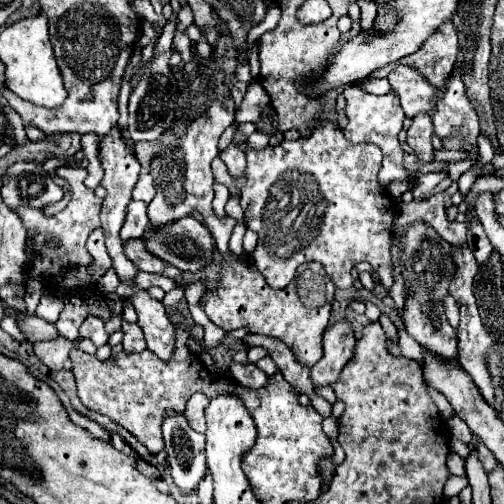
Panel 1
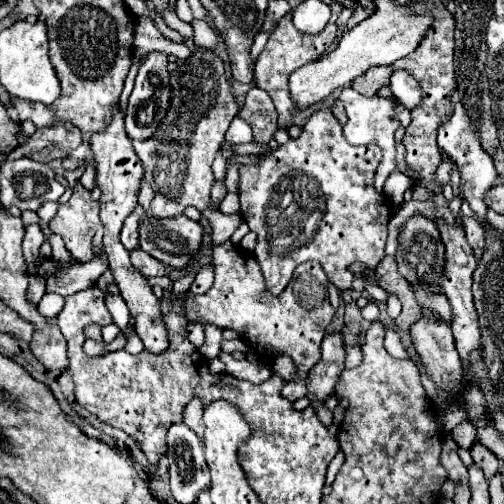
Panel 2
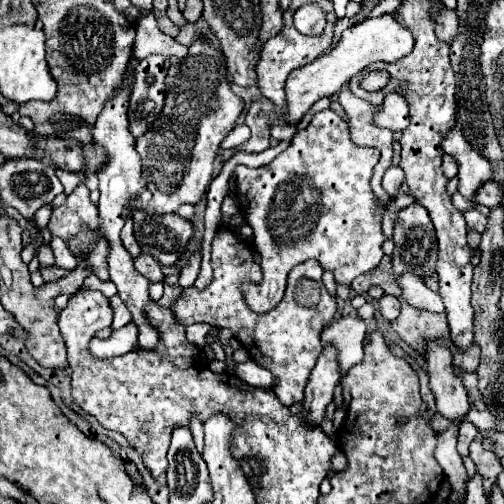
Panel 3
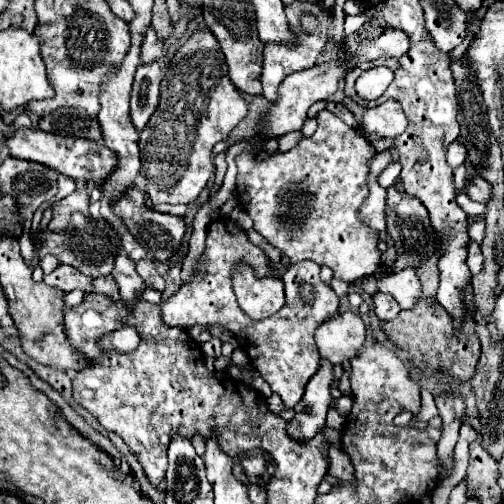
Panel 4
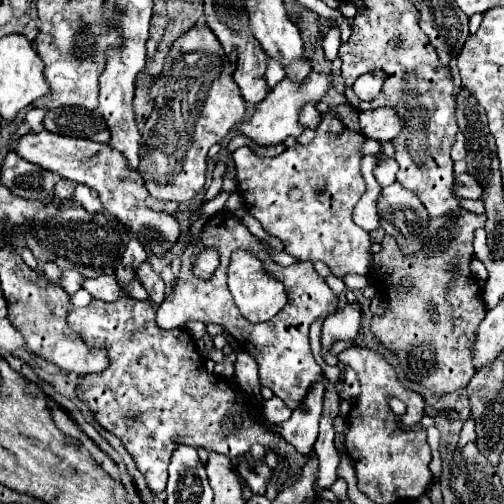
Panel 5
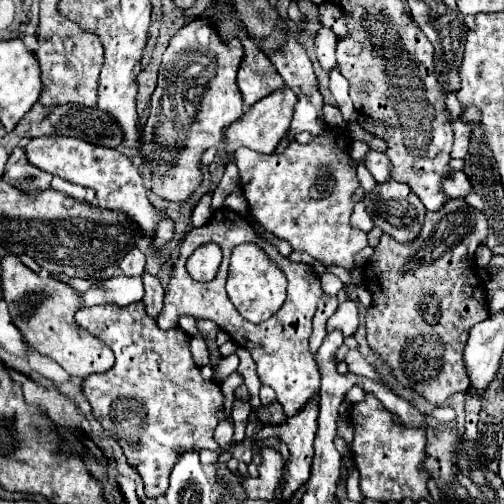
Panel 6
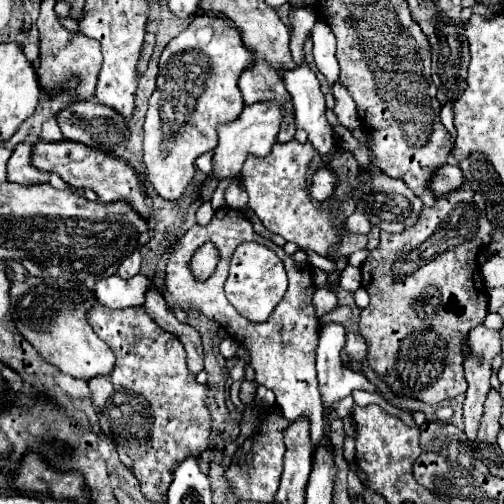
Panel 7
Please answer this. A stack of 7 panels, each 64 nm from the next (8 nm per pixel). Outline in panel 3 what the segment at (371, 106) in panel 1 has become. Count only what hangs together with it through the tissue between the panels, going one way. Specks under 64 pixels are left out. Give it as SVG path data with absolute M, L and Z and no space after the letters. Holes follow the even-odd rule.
M344 88L338 96L342 108L348 114L348 128L352 142L358 146L376 146L382 152L372 176L372 190L378 196L380 204L387 206L390 196L382 187L384 172L392 166L392 130L378 128L374 124L374 116L382 110L382 104L370 104L354 96L348 88Z

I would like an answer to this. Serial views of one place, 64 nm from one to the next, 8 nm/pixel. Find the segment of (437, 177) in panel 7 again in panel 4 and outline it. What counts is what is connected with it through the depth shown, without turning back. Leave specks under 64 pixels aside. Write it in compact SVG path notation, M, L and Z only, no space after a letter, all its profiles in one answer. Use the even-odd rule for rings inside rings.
M472 178L468 184L466 184L468 188L466 188L466 194L472 198L472 200L476 200L476 202L484 202L484 204L488 204L488 200L492 198L492 186L484 180L484 178Z

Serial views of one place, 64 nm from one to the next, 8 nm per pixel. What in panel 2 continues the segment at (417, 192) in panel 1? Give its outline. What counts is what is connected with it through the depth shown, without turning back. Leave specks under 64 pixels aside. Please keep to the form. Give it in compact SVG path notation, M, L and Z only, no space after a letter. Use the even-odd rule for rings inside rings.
M443 160L438 166L438 170L436 170L436 174L434 174L434 180L436 180L436 184L448 184L450 182L450 173L452 170L452 165L449 164L447 160Z

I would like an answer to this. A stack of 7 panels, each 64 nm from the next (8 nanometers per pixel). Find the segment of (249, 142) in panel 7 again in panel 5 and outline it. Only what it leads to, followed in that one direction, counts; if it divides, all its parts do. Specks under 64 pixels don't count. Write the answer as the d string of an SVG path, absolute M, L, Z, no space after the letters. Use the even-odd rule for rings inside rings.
M312 70L302 82L292 80L292 78L284 78L280 84L276 84L276 88L258 104L256 112L252 118L248 118L242 126L240 132L252 140L256 140L262 146L268 144L280 144L284 142L288 136L300 136L302 134L302 124L298 120L300 110L310 104L310 102L318 102L326 96L326 92L332 88L332 74L324 74L324 72L316 72Z

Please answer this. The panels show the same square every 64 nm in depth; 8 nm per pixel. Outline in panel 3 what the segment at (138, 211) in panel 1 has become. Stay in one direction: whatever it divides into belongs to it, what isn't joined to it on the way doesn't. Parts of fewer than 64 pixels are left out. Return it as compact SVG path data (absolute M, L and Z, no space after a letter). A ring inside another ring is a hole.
M128 218L126 224L124 224L124 228L122 228L122 244L124 244L124 248L126 248L132 256L138 256L138 254L140 254L140 244L138 244L136 238L134 238L132 218Z

